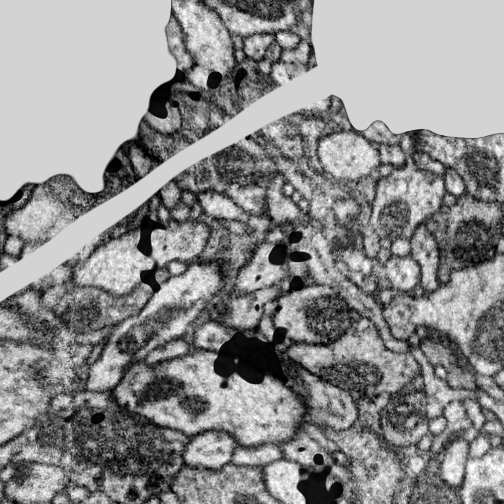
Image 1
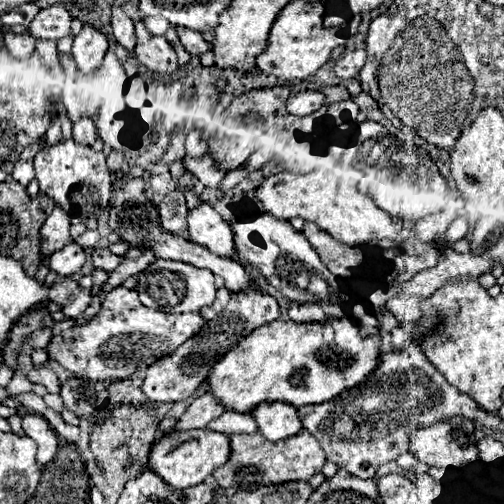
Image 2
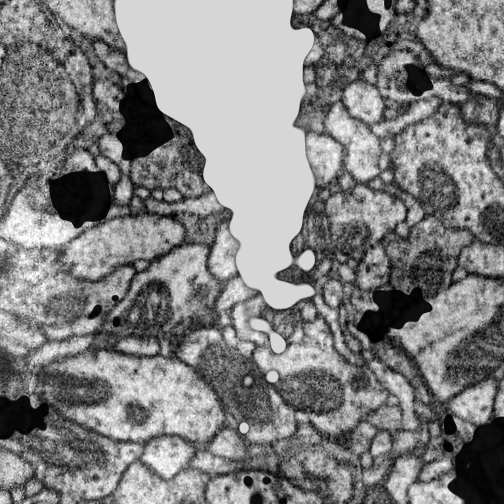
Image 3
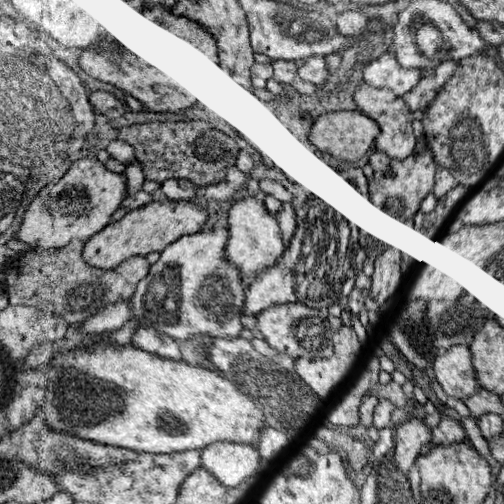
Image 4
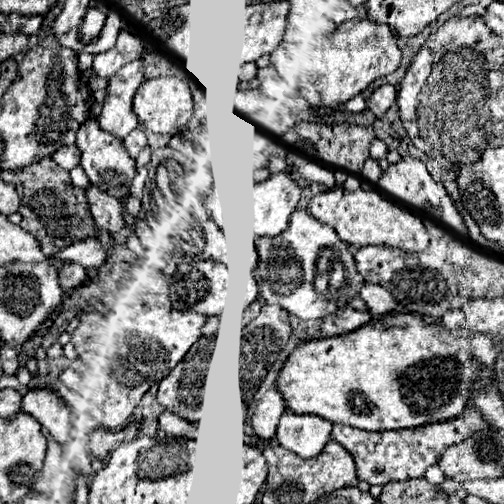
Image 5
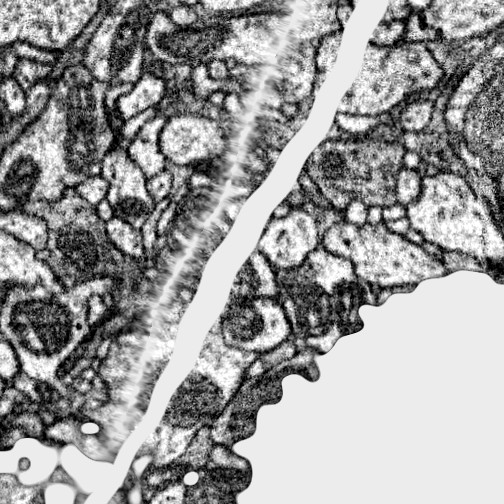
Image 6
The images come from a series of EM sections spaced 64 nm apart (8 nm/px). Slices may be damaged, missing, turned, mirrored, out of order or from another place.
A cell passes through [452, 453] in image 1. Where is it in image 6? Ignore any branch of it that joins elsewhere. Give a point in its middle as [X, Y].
[73, 433]

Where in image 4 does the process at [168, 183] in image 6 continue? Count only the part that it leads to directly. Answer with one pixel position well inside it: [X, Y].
[380, 162]

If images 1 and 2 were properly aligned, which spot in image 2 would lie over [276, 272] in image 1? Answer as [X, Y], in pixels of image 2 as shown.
[205, 243]

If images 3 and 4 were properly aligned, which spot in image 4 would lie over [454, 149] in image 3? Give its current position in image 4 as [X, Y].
[489, 109]

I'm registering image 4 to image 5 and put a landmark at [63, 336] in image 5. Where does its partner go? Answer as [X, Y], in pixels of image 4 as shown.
[389, 363]

